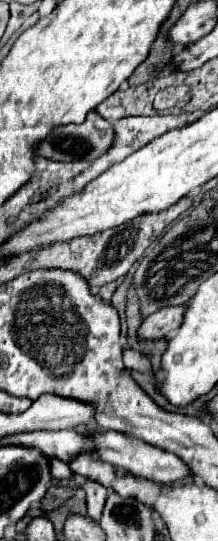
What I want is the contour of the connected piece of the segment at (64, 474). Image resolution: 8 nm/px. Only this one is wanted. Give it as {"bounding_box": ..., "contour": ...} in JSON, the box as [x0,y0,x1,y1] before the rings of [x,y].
{"bounding_box":[53,458,71,480],"contour":[[[53,458],[53,478],[57,480],[65,480],[65,478],[71,478],[71,468],[67,466],[67,462],[61,462],[57,458]]]}

